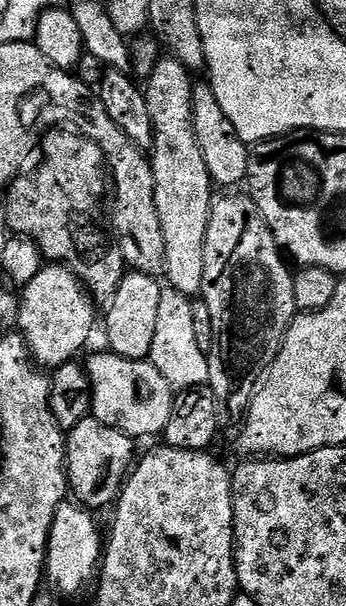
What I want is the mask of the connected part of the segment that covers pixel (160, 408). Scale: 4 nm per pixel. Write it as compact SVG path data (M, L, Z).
M102 350L90 360L84 361L85 371L89 374L93 391L91 414L103 426L111 426L123 434L140 438L140 436L160 437L171 418L175 389L155 370L148 360L132 360L115 355L114 352Z

